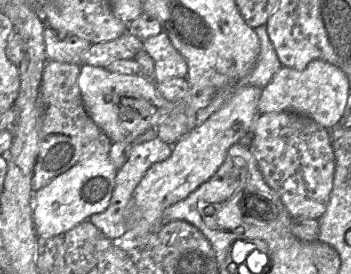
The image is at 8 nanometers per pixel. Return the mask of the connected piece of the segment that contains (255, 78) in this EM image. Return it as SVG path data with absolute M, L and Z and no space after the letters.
M266 24L258 26L254 30L260 41L257 62L247 75L236 83L235 89L246 85L263 89L283 66L269 38Z

